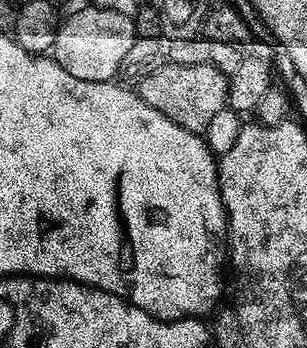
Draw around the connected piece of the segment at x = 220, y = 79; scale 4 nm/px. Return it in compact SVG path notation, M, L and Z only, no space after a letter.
M168 61L161 68L146 71L142 77L137 85L137 93L145 100L145 104L169 116L173 124L181 124L181 128L197 135L207 131L213 116L228 105L228 77L209 63L183 64Z

